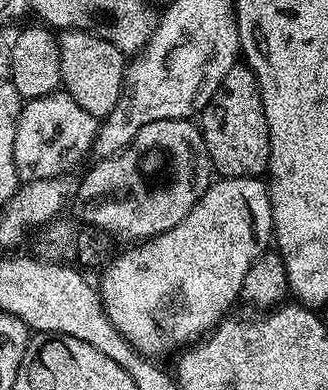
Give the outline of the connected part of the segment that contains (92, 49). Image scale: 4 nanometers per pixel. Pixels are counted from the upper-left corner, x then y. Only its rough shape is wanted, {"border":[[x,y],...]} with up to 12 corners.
{"border":[[87,30],[58,35],[62,89],[116,113],[125,55]]}

